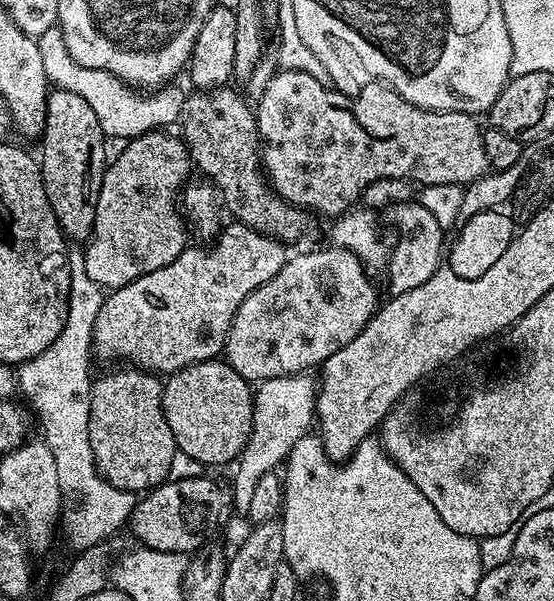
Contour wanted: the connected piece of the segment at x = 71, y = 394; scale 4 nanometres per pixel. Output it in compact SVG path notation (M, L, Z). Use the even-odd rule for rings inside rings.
M77 250L77 252L71 252L69 251L67 253L67 258L68 258L68 269L70 270L70 294L68 295L68 313L66 314L66 322L62 326L62 334L58 334L58 338L54 338L54 342L50 342L50 346L46 346L46 350L42 350L42 354L38 354L34 358L30 358L26 362L22 362L16 369L16 385L18 387L19 393L23 396L25 396L26 399L32 400L32 408L31 411L34 413L36 411L36 416L38 419L40 419L40 424L42 427L44 427L44 433L42 433L42 439L45 444L48 444L50 446L50 454L54 454L54 466L56 469L58 469L58 486L60 487L63 499L66 501L66 507L63 509L62 512L62 536L64 532L64 540L66 543L69 544L70 547L76 548L75 551L77 553L85 552L87 548L93 548L94 546L98 546L99 544L104 544L105 542L108 542L108 539L111 538L112 535L115 534L116 531L119 530L120 527L123 526L125 527L125 524L131 519L132 517L132 512L134 509L136 509L136 501L138 499L137 493L135 492L127 492L126 490L118 490L118 486L110 486L110 482L106 482L105 480L100 477L100 472L96 468L96 463L94 462L94 454L90 450L90 398L92 397L92 381L94 379L93 373L88 373L88 358L89 360L91 359L91 356L93 355L92 351L92 334L94 332L94 322L98 322L98 310L102 310L102 302L104 301L104 297L106 295L105 289L101 288L100 285L95 284L92 279L90 278L90 274L86 274L86 262L84 261L84 254L83 251Z

